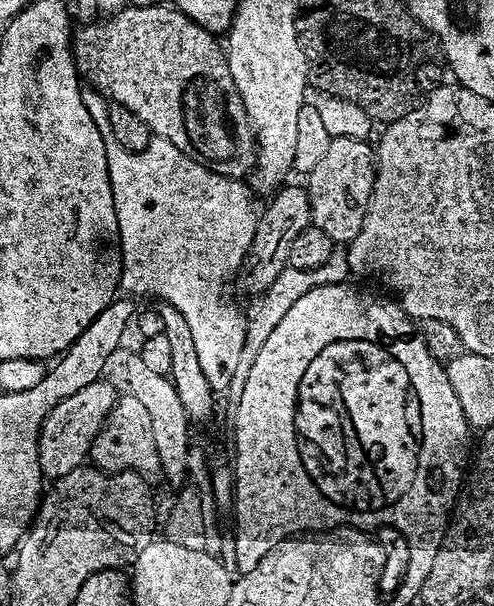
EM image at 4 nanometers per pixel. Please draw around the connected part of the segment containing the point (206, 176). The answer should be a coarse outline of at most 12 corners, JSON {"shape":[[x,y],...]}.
{"shape":[[100,136],[121,289],[188,320],[201,381],[226,392],[247,329],[226,281],[256,210],[176,144]]}

